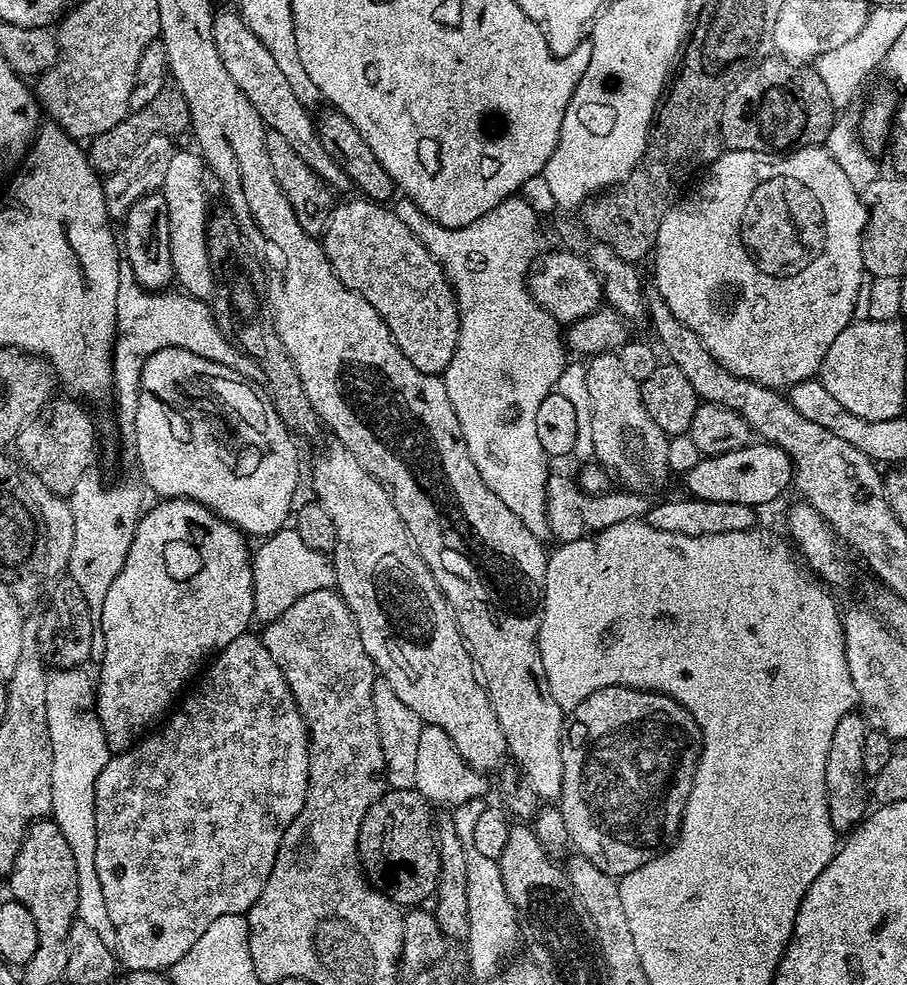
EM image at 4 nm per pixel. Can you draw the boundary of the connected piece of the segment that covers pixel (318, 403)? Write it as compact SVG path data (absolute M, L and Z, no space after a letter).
M244 100L239 103L189 103L188 109L192 119L190 132L191 135L196 135L197 145L195 144L195 147L204 157L207 171L211 175L213 172L224 183L224 196L228 199L229 206L232 207L229 208L230 214L236 219L236 225L244 233L245 241L255 249L260 257L260 263L264 266L268 278L268 306L278 338L282 342L282 346L286 346L286 354L290 354L290 358L294 362L294 370L298 370L302 390L306 390L306 398L310 398L310 406L314 406L316 415L320 417L321 425L327 431L329 428L336 435L333 437L338 443L346 446L346 450L350 450L350 454L354 454L354 458L358 458L358 462L362 462L362 466L366 466L369 474L388 489L390 498L394 502L394 510L398 510L398 514L410 534L412 544L416 547L417 554L426 562L430 574L434 574L434 582L438 582L438 586L448 600L448 605L452 607L460 637L464 640L464 645L467 646L468 652L472 656L472 662L476 665L476 671L484 685L484 691L488 693L488 701L498 718L498 726L502 726L502 734L508 743L507 755L511 757L516 767L522 770L526 782L530 782L530 786L536 791L536 795L541 801L559 801L562 790L560 735L564 729L565 713L560 711L558 702L554 702L554 698L544 683L544 667L539 646L540 617L544 610L544 579L546 578L549 553L546 548L544 552L545 545L540 539L534 534L530 534L530 530L526 530L526 526L522 526L522 522L518 522L517 516L502 503L502 498L498 498L498 494L494 494L494 490L490 490L490 486L486 486L486 482L482 482L482 474L478 474L478 466L474 466L474 458L470 458L470 450L466 446L462 426L458 426L458 414L454 414L454 406L450 406L450 398L446 395L443 379L439 375L431 376L418 370L414 366L414 362L410 362L410 358L406 358L406 354L402 354L402 350L394 342L394 338L390 334L386 322L378 314L378 310L374 310L374 306L370 306L370 302L366 302L366 298L362 298L340 281L338 274L334 274L334 270L326 258L323 243L317 237L306 234L306 230L302 230L298 218L294 218L294 210L290 210L290 202L286 202L286 194L282 194L282 186L278 186L278 178L274 178L270 157L266 155L266 129L262 118L258 114L258 110L254 110L254 105L250 101Z

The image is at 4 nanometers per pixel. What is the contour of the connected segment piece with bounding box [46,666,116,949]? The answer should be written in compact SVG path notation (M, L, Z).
M61 666L48 672L46 682L46 726L52 743L52 789L54 802L50 805L51 819L56 821L62 838L74 854L74 866L78 866L77 917L90 926L106 946L115 949L116 935L110 910L106 910L106 898L98 882L98 869L94 858L98 851L98 826L94 806L94 786L98 774L110 759L106 734L96 713L96 693L93 677L84 673L83 667Z

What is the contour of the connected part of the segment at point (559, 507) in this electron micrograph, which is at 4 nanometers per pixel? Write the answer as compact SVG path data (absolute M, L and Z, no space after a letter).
M549 475L548 478L548 530L553 537L557 536L557 541L567 542L570 540L580 540L583 536L593 536L595 532L606 530L610 526L618 526L618 522L627 520L638 520L647 514L650 501L647 495L639 492L627 490L608 490L601 495L592 495L582 489L575 479L568 476Z

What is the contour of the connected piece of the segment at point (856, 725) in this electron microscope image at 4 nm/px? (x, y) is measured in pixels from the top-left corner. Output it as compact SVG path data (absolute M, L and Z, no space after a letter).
M853 710L838 722L834 738L830 738L830 750L826 754L826 798L832 829L838 834L855 829L870 808L870 788L862 766L862 741L869 730L863 715Z

